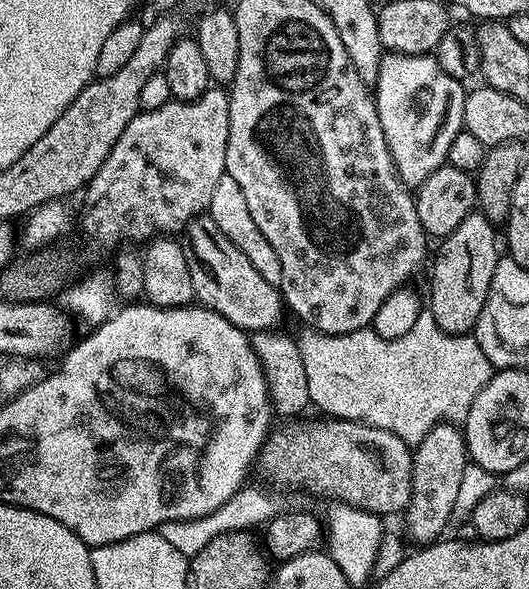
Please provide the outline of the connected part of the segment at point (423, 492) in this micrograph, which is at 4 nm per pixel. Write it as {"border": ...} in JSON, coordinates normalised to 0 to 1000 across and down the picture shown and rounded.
{"border":[[[836,718],[815,725],[781,762],[781,798],[777,800],[777,834],[781,844],[762,866],[769,881],[769,912],[775,920],[790,919],[790,927],[819,924],[836,910],[849,891],[849,876],[858,876],[868,823],[883,784],[877,733],[862,720]]]}

